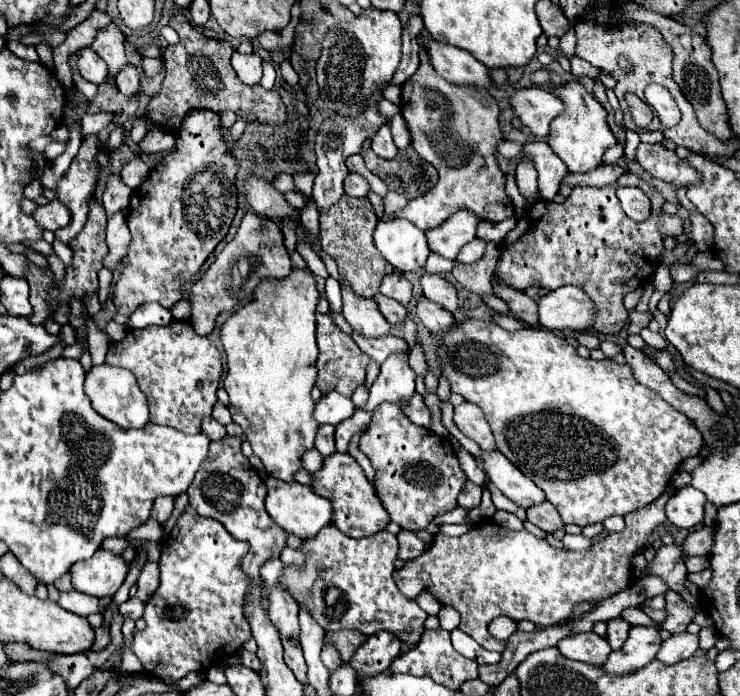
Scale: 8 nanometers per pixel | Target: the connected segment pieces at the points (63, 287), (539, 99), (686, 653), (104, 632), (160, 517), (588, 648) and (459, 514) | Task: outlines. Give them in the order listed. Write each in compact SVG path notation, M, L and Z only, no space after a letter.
M91 199L91 207L87 213L87 223L83 225L83 231L69 243L69 247L73 249L73 261L71 265L65 267L65 277L61 281L55 279L55 275L47 269L43 271L41 267L29 263L29 269L25 273L25 279L29 281L31 287L31 305L33 305L33 315L29 317L31 323L41 325L47 321L47 317L59 307L59 305L69 305L71 299L83 299L89 293L97 293L99 283L97 283L97 273L103 267L101 259L107 255L107 243L105 243L105 209L103 205L95 199Z
M539 87L517 89L511 95L509 103L511 103L515 117L519 117L521 123L529 127L531 133L541 139L549 135L549 123L563 109L563 103L553 93L539 89Z
M689 631L675 633L667 641L663 641L661 651L657 653L657 659L663 663L679 663L687 657L691 657L699 649L699 635L693 635Z
M107 609L107 613L105 613L103 617L105 617L105 627L99 627L99 629L95 629L95 631L97 631L97 639L95 639L93 647L91 647L91 651L103 651L103 649L109 645L109 641L111 641L111 637L109 637L109 621L111 621L111 609Z
M157 497L151 509L151 517L163 525L171 517L171 511L173 511L173 497Z
M593 631L587 633L577 633L577 635L569 635L563 641L559 641L557 649L567 657L567 659L575 659L575 661L583 661L583 663L591 663L591 665L601 665L607 661L611 647L607 643L607 639L599 637Z
M457 506L455 509L436 517L432 523L435 523L436 525L468 523L467 513L468 510Z

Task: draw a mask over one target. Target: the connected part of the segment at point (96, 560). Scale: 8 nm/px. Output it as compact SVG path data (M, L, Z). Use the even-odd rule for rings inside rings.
M99 549L91 559L75 563L69 573L73 589L101 599L117 593L129 573L129 563L125 563L121 555Z

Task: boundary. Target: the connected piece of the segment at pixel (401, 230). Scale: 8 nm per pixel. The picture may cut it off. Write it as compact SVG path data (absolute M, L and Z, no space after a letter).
M407 219L379 221L373 239L379 253L399 273L423 269L429 255L427 239L425 233L419 231L419 227L413 223L407 223Z

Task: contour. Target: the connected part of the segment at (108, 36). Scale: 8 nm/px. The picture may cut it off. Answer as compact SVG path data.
M109 25L107 29L99 31L99 35L93 41L91 49L97 51L103 57L103 61L109 67L107 81L113 81L117 77L117 73L127 63L127 59L125 59L125 37L123 37L123 33L115 25Z

